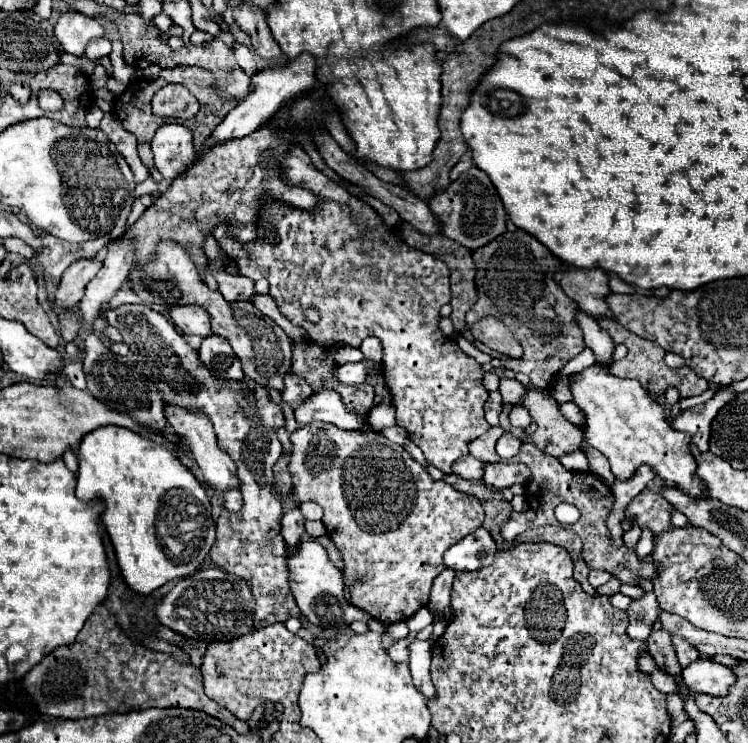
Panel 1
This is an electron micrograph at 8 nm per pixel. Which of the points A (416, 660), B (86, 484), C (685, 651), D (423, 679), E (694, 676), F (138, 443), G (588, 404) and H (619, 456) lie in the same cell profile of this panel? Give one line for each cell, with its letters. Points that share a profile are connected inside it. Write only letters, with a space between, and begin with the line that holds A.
A D
B F
C
E
G H

